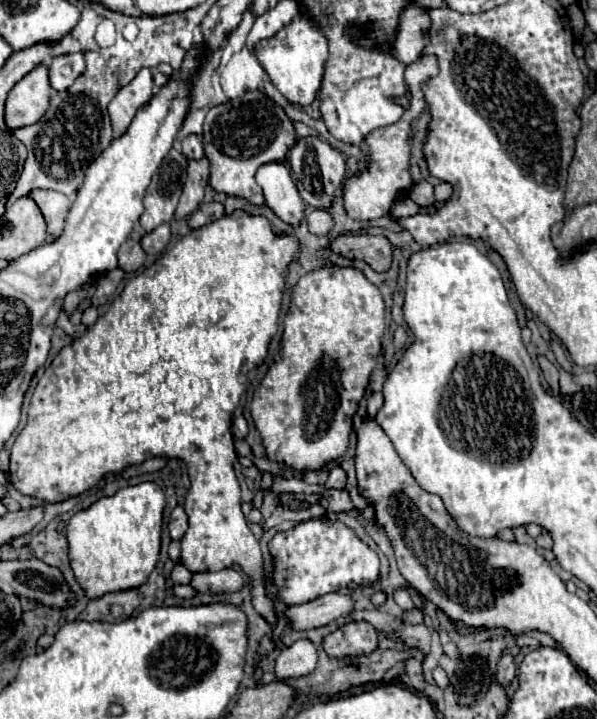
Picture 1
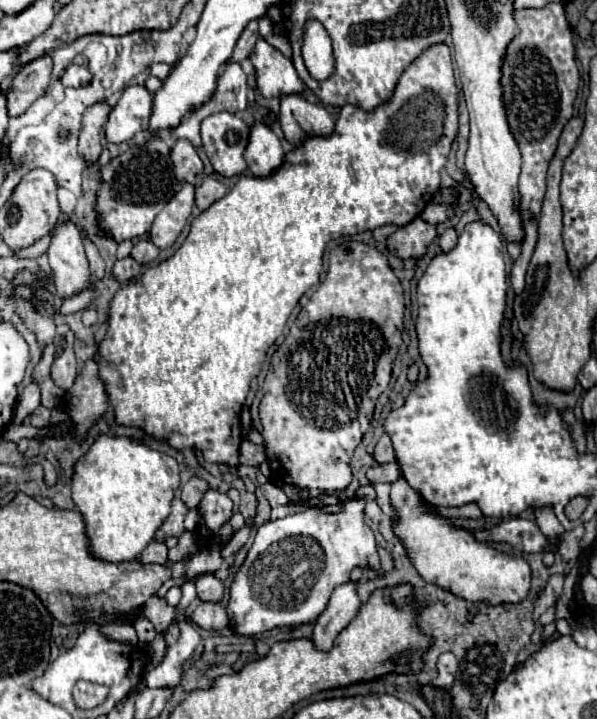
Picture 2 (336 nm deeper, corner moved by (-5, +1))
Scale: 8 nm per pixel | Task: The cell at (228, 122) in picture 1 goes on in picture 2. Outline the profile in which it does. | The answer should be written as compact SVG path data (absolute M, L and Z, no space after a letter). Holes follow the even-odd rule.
M218 112L202 122L202 148L222 176L242 174L246 170L244 148L250 128L230 112Z

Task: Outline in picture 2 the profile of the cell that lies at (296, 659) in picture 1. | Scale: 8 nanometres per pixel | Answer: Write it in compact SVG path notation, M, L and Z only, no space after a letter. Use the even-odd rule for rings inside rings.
M344 582L342 586L336 586L330 594L328 608L318 616L316 628L312 634L314 644L320 650L330 650L334 644L334 638L352 622L360 608L360 598L356 592L356 582Z

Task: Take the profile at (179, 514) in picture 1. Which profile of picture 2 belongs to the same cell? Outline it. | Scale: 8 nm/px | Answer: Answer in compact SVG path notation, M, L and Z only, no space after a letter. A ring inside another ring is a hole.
M190 478L184 486L182 486L182 500L188 508L196 508L204 496L204 492L208 490L208 482L202 478Z

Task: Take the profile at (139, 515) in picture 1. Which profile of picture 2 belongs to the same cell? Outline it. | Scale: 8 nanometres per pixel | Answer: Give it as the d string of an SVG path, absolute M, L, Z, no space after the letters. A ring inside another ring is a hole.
M100 434L88 448L88 452L80 460L76 460L72 474L72 500L84 516L86 534L90 540L90 552L96 558L108 562L136 560L140 552L148 546L148 542L154 540L156 530L170 514L170 504L174 498L174 490L178 486L180 486L180 472L178 472L178 462L172 456L152 450L134 438Z

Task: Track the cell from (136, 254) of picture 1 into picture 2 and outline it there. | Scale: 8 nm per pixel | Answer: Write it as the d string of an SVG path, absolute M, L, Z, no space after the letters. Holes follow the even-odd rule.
M122 258L122 260L116 260L114 268L112 268L112 276L118 280L118 282L128 282L132 278L138 278L142 274L142 266L134 260L134 258Z

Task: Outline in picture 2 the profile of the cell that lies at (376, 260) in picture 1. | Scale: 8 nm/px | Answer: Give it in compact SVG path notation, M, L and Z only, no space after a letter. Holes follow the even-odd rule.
M420 216L410 224L398 228L392 236L388 236L388 250L398 258L416 258L420 260L430 244L436 238L436 226L424 222Z

